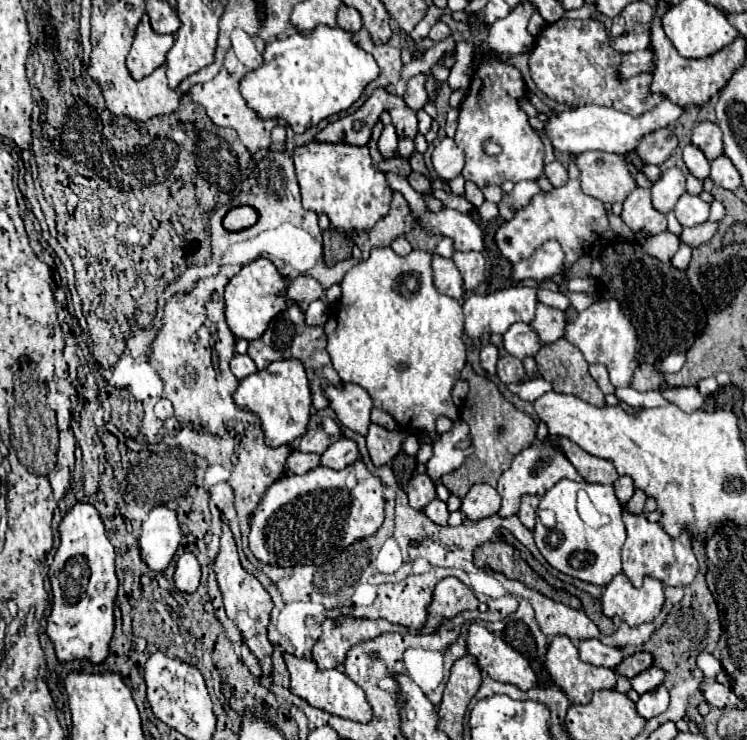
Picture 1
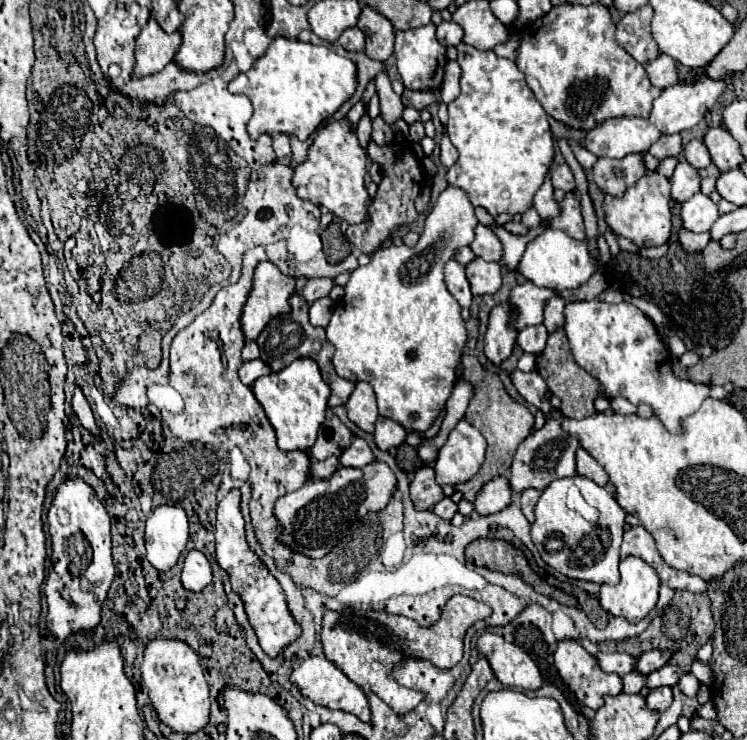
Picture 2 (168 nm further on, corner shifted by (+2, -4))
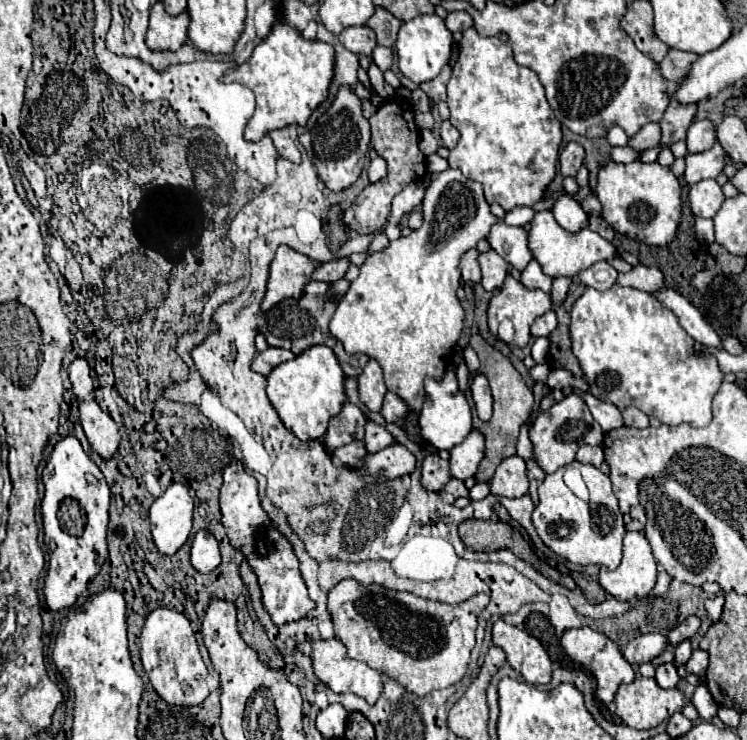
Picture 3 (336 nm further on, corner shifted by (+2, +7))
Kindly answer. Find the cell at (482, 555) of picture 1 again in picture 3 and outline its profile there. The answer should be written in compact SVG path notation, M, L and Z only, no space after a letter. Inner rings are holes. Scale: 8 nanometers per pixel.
M468 519L460 525L460 539L466 545L466 549L472 551L498 551L498 549L510 549L514 551L520 559L528 561L534 569L538 569L544 577L550 581L564 585L568 589L574 589L576 583L572 577L558 573L556 569L548 567L544 561L540 561L530 545L524 541L524 537L512 529L508 523L502 521L478 521L478 519Z

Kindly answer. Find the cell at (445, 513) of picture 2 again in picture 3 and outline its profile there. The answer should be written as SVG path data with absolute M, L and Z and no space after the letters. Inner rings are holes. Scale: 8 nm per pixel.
M450 479L450 481L444 485L442 493L452 493L456 499L458 499L458 497L468 497L468 489L464 487L464 483L462 483L460 479Z

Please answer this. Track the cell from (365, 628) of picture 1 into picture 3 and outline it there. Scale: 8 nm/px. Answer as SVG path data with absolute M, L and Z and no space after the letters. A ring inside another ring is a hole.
M354 579L340 581L330 593L328 593L328 611L332 615L334 633L348 649L348 657L368 663L368 667L380 671L388 679L396 681L400 687L404 687L408 693L414 693L416 697L424 697L426 693L434 689L444 689L460 681L466 673L470 651L476 643L474 631L476 631L476 619L480 611L488 605L490 597L486 593L472 595L470 599L448 605L438 601L422 601L422 597L414 597L412 593L400 593L390 591L378 585L364 587Z

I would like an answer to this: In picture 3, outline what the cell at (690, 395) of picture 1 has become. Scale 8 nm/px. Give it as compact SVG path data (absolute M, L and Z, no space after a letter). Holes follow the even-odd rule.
M614 285L608 291L586 287L582 297L572 305L570 337L572 351L578 357L596 399L614 403L618 409L634 405L666 425L690 423L692 427L704 427L710 423L710 403L720 389L724 375L710 353L694 351L694 339L680 327L678 317L650 293L622 285Z

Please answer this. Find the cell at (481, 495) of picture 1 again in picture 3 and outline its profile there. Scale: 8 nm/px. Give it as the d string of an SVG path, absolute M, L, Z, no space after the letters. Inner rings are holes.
M518 455L506 457L490 479L490 493L502 497L522 497L528 493L526 463Z

